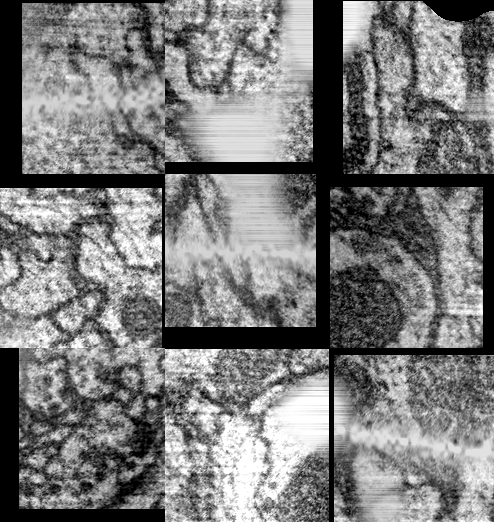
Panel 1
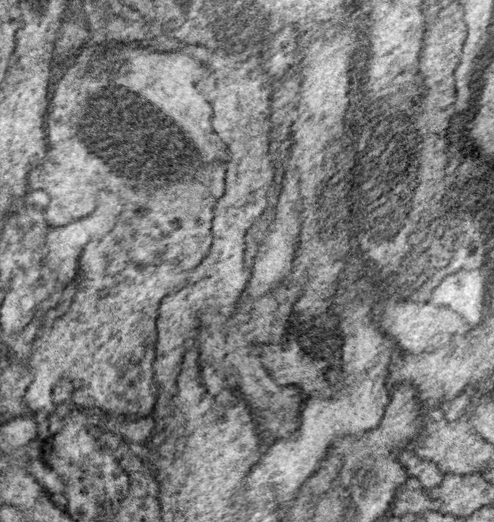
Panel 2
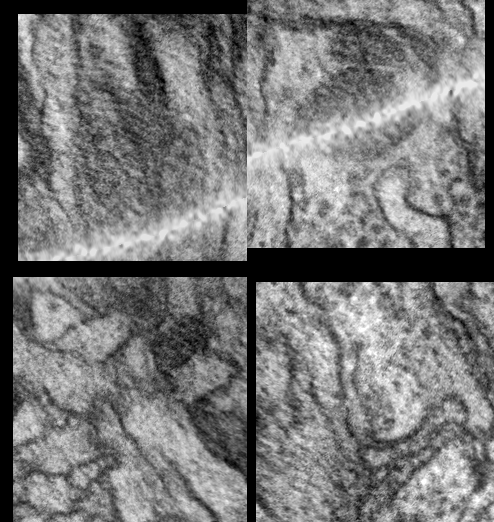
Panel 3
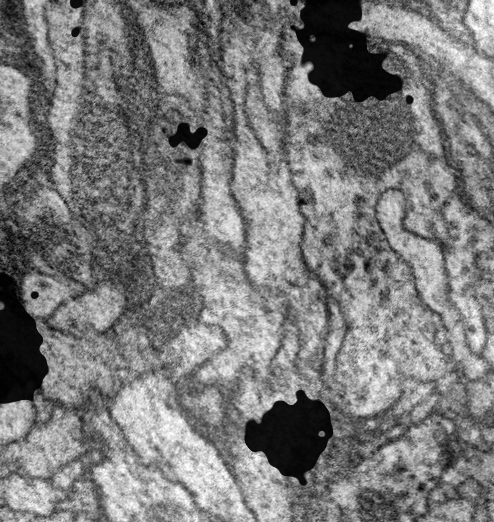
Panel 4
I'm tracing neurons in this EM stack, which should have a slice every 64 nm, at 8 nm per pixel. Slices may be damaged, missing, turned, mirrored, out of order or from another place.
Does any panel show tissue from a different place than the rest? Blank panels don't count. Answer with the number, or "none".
none

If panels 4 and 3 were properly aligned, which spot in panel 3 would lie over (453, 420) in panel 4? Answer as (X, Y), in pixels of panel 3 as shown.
(482, 440)

